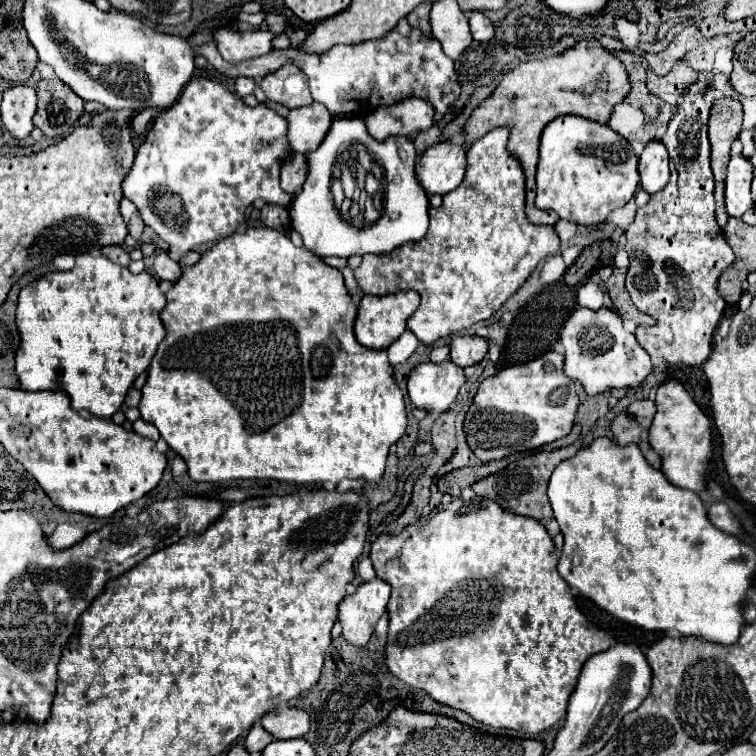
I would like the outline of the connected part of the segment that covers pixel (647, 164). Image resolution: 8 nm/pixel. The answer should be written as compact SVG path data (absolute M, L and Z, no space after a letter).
M650 140L640 156L640 184L648 194L662 190L668 184L668 152L660 140Z

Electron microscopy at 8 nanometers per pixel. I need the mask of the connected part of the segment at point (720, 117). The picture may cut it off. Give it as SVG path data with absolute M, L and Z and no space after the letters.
M722 98L712 104L710 122L708 122L708 136L710 136L710 160L712 172L716 178L716 220L724 228L728 220L728 212L724 206L724 178L726 166L730 158L730 146L738 138L742 130L742 104L738 98Z

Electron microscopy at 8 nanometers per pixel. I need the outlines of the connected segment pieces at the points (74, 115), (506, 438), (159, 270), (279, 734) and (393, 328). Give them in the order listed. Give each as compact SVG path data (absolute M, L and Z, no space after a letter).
M58 78L38 82L38 110L34 126L50 138L66 136L78 122L84 102Z
M552 350L542 358L508 366L496 376L486 378L466 414L464 432L470 450L482 462L500 460L516 452L536 450L570 434L576 408L574 380L564 374L564 356Z
M158 252L154 256L154 272L160 280L170 280L176 282L182 274L182 268L178 262L174 262L166 252Z
M286 708L268 712L260 724L278 740L292 740L302 738L310 730L310 718L306 710L300 708Z
M414 290L386 294L386 296L364 296L358 306L358 316L356 316L356 324L354 324L356 340L364 348L370 348L370 350L388 348L406 330L406 320L418 308L418 304L420 304L420 296Z

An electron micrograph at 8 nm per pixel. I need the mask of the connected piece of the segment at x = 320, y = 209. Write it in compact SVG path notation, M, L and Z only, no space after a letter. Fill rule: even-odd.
M360 116L350 118L336 118L332 122L332 128L324 142L314 150L306 154L308 158L308 178L304 182L302 192L292 200L290 206L290 218L292 228L302 236L304 248L310 252L326 258L326 256L354 256L354 254L390 254L394 248L422 240L428 230L428 210L430 210L430 198L422 190L418 178L416 178L416 150L410 138L388 138L384 142L372 140L366 132L366 124ZM348 146L364 146L372 158L376 158L376 164L384 170L384 196L382 196L382 210L380 218L372 226L364 226L364 230L356 230L354 224L344 222L336 206L332 206L332 169L338 156L348 150Z

